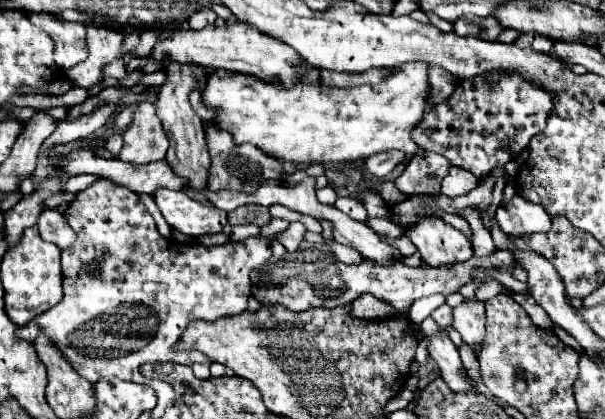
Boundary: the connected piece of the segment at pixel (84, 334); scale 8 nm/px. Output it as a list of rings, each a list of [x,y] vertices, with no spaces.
[[[98,179],[88,189],[76,193],[76,199],[68,205],[64,215],[68,225],[78,235],[74,245],[62,251],[64,299],[46,313],[36,315],[32,323],[18,327],[16,335],[34,343],[36,335],[46,333],[54,341],[54,347],[72,365],[72,369],[90,383],[114,375],[124,381],[152,385],[152,379],[140,373],[140,365],[164,361],[188,365],[192,367],[196,377],[208,379],[210,359],[196,349],[174,351],[176,343],[180,341],[186,325],[192,321],[202,319],[214,323],[222,317],[232,317],[246,311],[246,301],[252,291],[250,273],[268,263],[268,259],[272,257],[270,243],[274,241],[274,237],[262,239],[256,235],[244,241],[230,241],[216,247],[172,241],[158,233],[152,215],[146,211],[138,195],[134,191],[128,191],[126,187],[120,187],[118,183],[112,183],[110,179]]]

